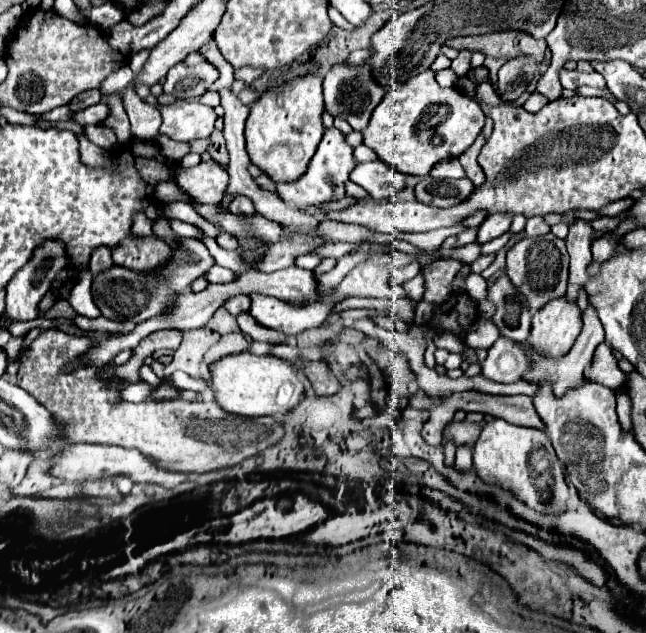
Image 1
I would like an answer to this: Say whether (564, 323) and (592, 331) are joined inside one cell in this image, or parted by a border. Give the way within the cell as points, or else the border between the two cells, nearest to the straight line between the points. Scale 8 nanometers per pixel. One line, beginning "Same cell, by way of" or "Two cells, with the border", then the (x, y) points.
Two cells, with the border (527, 346), (532, 347), (533, 351), (538, 352), (543, 357), (557, 359), (564, 357), (570, 352), (576, 338), (578, 338), (582, 331), (582, 316)

